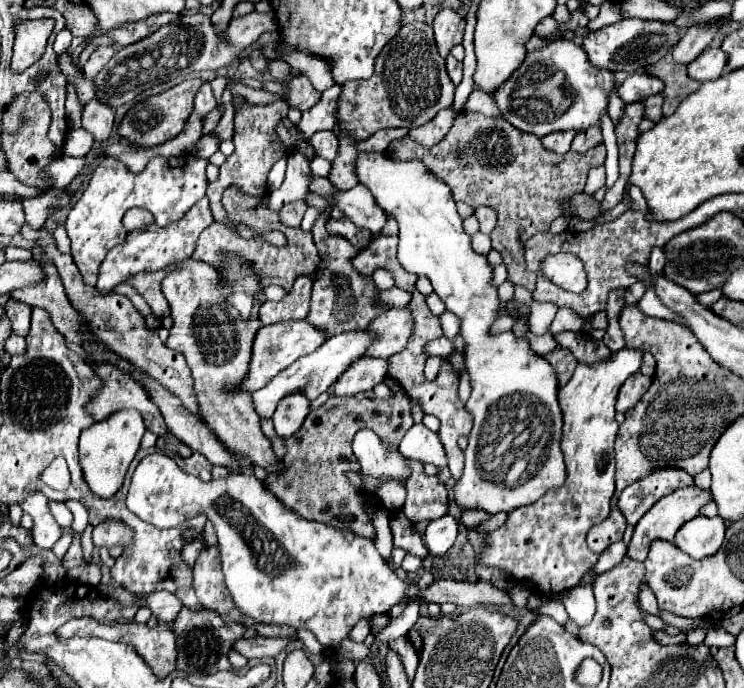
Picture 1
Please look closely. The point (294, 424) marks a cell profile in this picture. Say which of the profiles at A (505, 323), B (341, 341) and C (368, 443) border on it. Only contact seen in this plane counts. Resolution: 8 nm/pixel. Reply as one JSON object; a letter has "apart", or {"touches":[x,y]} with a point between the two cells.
{"A":"apart","B":{"touches":[292,394]},"C":"apart"}

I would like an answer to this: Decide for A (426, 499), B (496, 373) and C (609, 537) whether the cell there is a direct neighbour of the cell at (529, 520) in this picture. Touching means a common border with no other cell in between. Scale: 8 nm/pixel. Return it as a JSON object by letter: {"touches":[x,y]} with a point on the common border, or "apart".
{"A":"apart","B":{"touches":[562,457]},"C":{"touches":[588,532]}}

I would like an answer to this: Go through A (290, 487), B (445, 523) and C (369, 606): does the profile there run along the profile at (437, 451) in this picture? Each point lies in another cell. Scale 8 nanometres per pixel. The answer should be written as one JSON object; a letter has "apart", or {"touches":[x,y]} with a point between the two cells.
{"A":{"touches":[405,433]},"B":"apart","C":"apart"}

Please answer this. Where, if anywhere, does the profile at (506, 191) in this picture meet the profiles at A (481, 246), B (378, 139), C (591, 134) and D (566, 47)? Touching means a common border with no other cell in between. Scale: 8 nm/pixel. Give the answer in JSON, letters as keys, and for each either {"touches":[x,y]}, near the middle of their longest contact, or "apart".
{"A":{"touches":[490,241]},"B":{"touches":[394,140]},"C":{"touches":[587,149]},"D":{"touches":[518,128]}}

